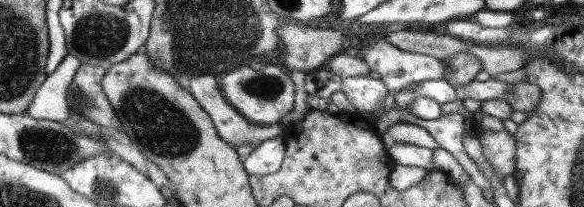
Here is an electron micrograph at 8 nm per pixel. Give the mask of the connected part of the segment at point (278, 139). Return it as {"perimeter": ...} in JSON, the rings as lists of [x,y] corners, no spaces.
{"perimeter":[[[280,134],[266,139],[246,157],[243,167],[249,176],[270,175],[280,170],[285,157],[285,139]]]}

